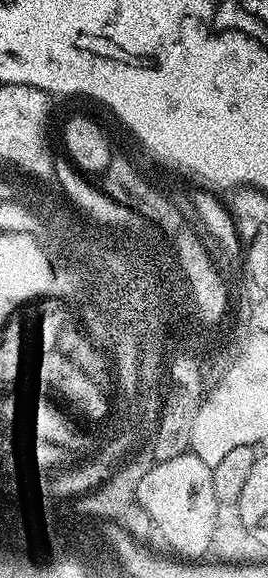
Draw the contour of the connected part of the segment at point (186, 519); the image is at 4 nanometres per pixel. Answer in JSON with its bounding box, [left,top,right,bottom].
[138,452,221,560]

